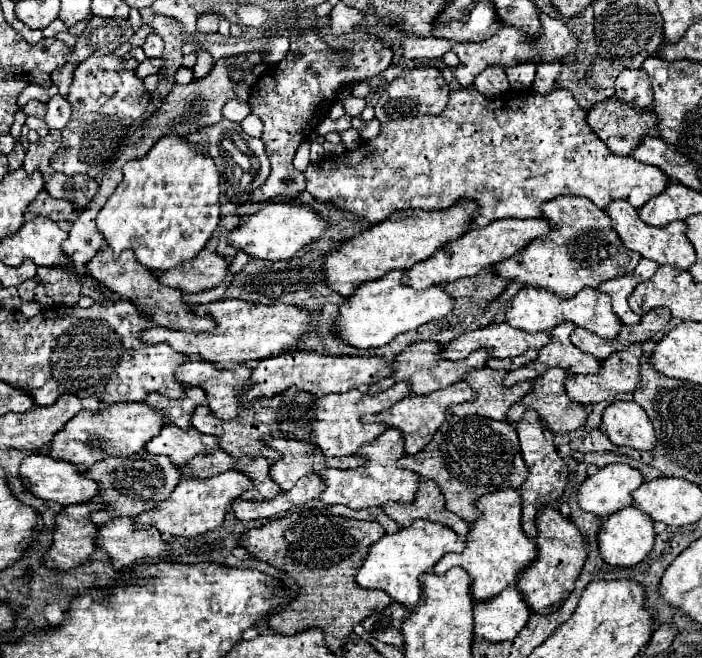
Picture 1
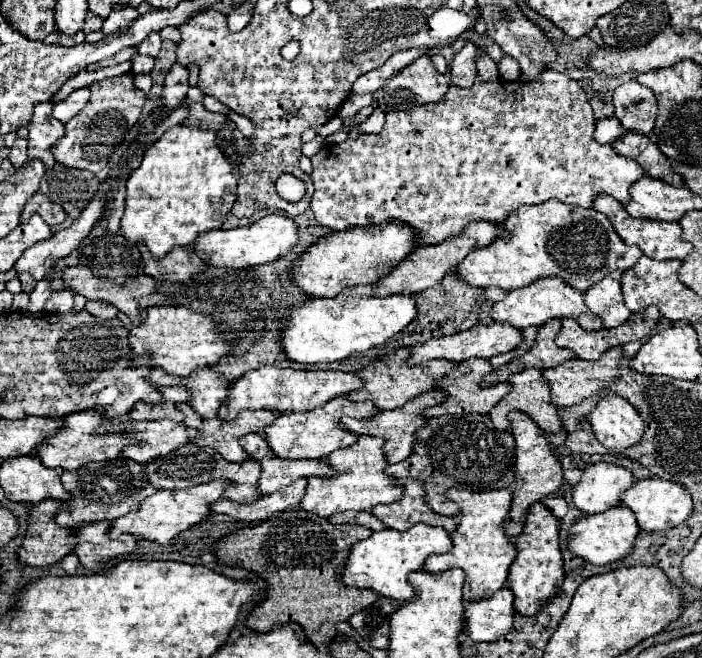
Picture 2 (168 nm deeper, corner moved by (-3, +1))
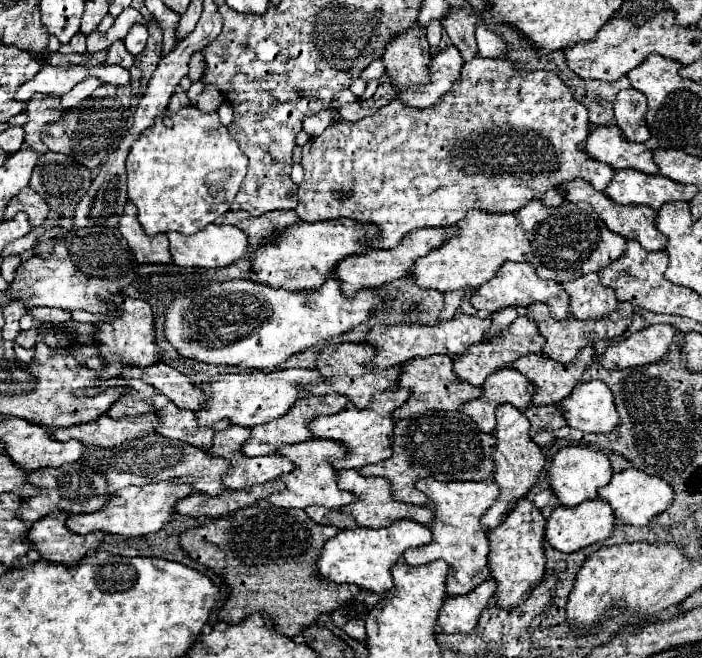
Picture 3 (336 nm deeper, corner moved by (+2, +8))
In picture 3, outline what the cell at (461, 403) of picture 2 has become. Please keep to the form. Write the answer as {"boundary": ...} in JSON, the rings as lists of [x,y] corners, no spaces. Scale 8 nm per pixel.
{"boundary":[[[430,356],[430,358],[408,360],[406,364],[402,364],[396,386],[410,390],[410,398],[400,408],[394,410],[396,420],[424,414],[428,410],[458,410],[464,402],[478,398],[482,394],[482,388],[474,388],[466,382],[458,382],[456,374],[452,372],[452,358],[450,356]]]}

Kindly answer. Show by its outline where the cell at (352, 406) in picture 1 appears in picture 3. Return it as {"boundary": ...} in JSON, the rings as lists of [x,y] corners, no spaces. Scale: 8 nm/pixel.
{"boundary":[[[300,396],[298,404],[294,404],[294,408],[290,408],[290,412],[286,412],[286,416],[280,416],[278,420],[270,420],[258,428],[250,428],[250,438],[242,444],[240,452],[246,456],[264,456],[264,454],[274,454],[278,446],[282,444],[298,444],[298,442],[306,442],[312,440],[310,432],[308,432],[308,422],[314,420],[316,416],[322,414],[336,414],[340,410],[344,410],[348,406],[344,396]]]}

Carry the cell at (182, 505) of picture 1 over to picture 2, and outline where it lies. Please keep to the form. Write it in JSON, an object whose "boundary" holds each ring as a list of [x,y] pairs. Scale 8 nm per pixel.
{"boundary":[[[215,479],[211,483],[203,483],[191,489],[181,489],[181,491],[157,491],[155,495],[147,497],[141,501],[139,511],[129,513],[125,517],[119,517],[117,521],[113,521],[109,535],[113,539],[117,539],[121,533],[133,533],[135,537],[143,537],[143,539],[151,539],[151,541],[159,541],[159,543],[169,543],[173,537],[177,537],[179,533],[183,533],[185,529],[205,521],[211,515],[211,503],[215,503],[217,499],[223,497],[223,491],[231,485],[231,481],[223,481],[223,479]]]}

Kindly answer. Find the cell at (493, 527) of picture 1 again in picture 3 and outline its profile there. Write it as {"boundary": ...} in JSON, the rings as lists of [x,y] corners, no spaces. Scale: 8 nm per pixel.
{"boundary":[[[418,480],[416,488],[424,492],[430,500],[434,520],[430,524],[432,542],[418,548],[408,548],[404,552],[404,562],[410,566],[422,566],[430,560],[444,558],[448,562],[446,592],[450,596],[467,594],[490,578],[488,568],[488,536],[480,526],[482,514],[496,502],[498,484],[496,482],[438,482],[438,480]]]}

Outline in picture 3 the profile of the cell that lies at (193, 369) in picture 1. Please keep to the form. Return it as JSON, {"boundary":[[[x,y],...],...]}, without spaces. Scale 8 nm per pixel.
{"boundary":[[[158,362],[146,368],[140,366],[126,366],[122,368],[122,378],[140,378],[146,384],[154,386],[160,394],[164,394],[168,400],[172,400],[178,408],[186,410],[198,410],[202,406],[202,400],[206,400],[204,392],[198,390],[188,376],[180,374],[176,368]]]}

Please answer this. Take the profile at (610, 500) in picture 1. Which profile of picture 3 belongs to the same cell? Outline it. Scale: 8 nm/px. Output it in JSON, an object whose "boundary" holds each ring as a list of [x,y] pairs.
{"boundary":[[[566,446],[558,450],[552,458],[552,462],[546,466],[548,482],[554,492],[554,496],[564,506],[576,506],[584,500],[592,500],[598,496],[598,488],[606,486],[612,476],[610,460],[602,452],[596,452],[592,448],[580,448],[580,446]]]}

